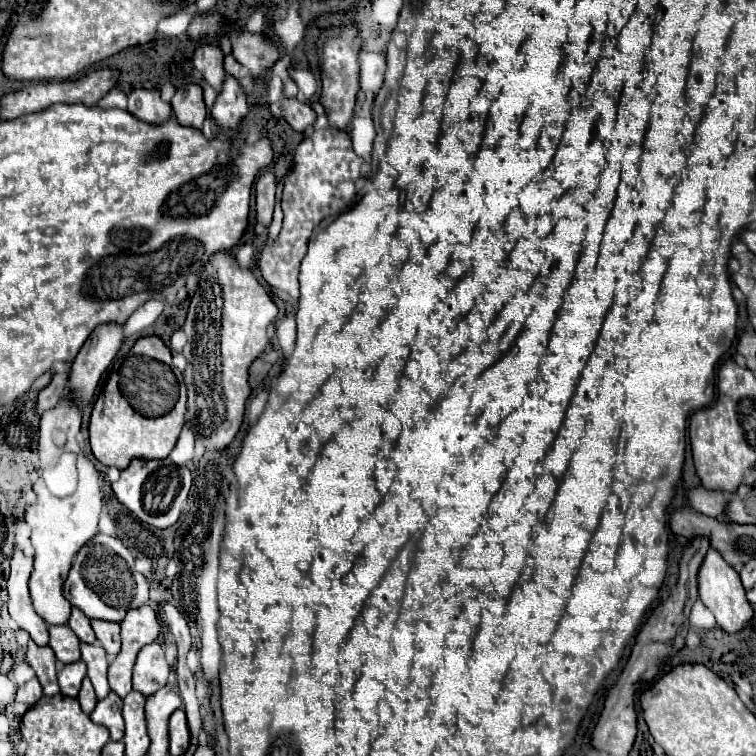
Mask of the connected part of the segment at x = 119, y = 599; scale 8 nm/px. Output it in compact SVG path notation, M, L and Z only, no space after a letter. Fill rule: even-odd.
M97 533L75 555L69 577L65 579L65 597L79 607L89 619L123 621L129 609L145 605L149 599L149 583L135 569L135 559L119 537Z

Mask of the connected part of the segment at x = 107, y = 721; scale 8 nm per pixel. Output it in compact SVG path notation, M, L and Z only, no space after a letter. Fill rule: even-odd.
M109 691L105 699L97 701L95 711L91 713L91 721L97 725L105 725L113 741L121 741L125 735L125 725L121 717L121 701L123 699L115 691Z

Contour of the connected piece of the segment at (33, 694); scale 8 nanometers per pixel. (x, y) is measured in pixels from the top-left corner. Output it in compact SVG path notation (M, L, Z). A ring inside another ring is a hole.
M33 677L31 681L27 681L25 685L19 687L15 699L17 699L19 703L25 703L25 705L31 707L31 705L35 705L41 697L43 697L43 687L39 685L39 679Z

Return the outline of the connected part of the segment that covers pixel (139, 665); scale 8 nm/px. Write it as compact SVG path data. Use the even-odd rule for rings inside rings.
M153 641L145 645L135 661L135 671L133 671L133 689L145 695L157 693L169 677L171 669L165 661L165 653L161 643Z

